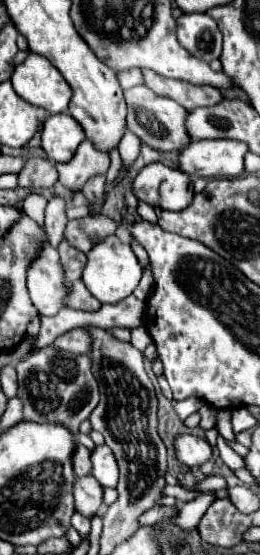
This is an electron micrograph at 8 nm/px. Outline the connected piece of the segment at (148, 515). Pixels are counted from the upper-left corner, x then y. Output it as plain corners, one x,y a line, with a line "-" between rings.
155,506
139,518
139,525
141,527
145,525
153,525
161,520
170,519
174,517
175,514
177,514
176,506

